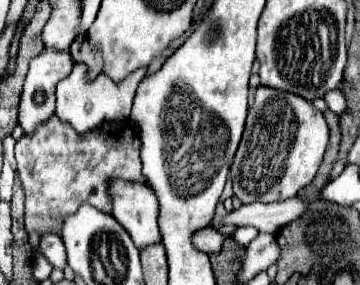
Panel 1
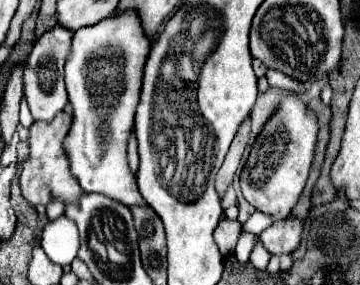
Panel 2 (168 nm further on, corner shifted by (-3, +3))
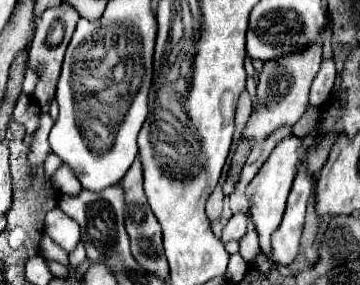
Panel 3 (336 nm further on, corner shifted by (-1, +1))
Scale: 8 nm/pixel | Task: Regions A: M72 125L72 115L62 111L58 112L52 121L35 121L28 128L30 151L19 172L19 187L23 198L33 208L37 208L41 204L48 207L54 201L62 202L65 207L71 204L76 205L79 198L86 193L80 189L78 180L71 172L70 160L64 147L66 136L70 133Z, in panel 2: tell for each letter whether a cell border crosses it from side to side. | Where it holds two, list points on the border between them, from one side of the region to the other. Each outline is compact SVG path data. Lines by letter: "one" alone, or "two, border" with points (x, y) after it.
A: one

